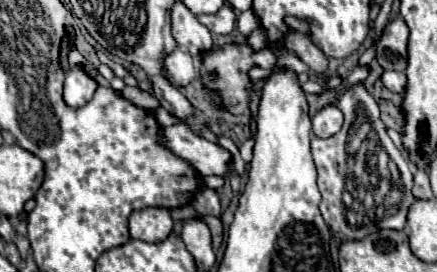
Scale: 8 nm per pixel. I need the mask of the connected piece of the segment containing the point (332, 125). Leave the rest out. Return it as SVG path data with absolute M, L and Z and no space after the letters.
M325 106L313 116L313 134L329 138L343 126L343 112L337 106Z

